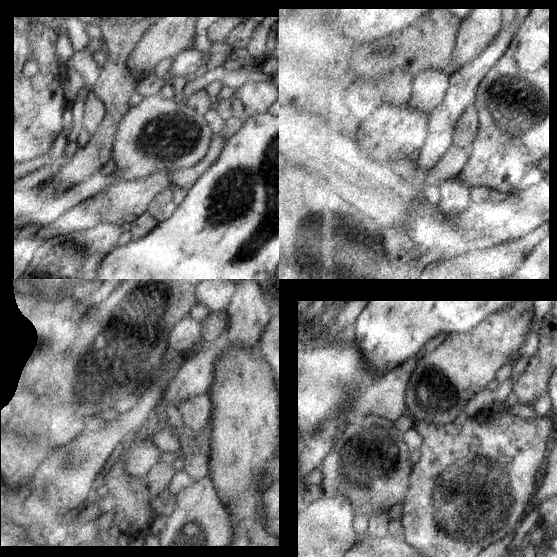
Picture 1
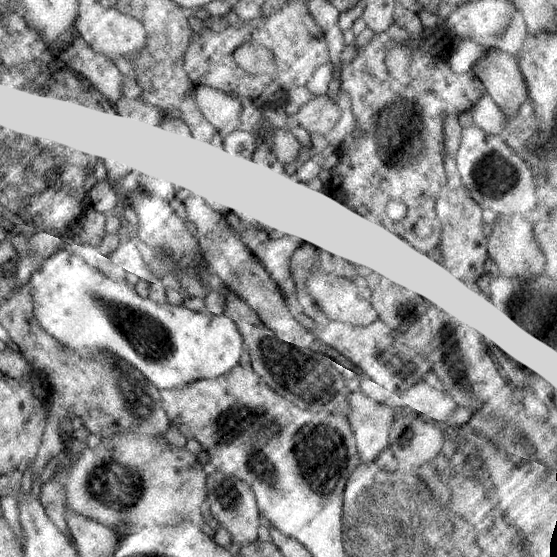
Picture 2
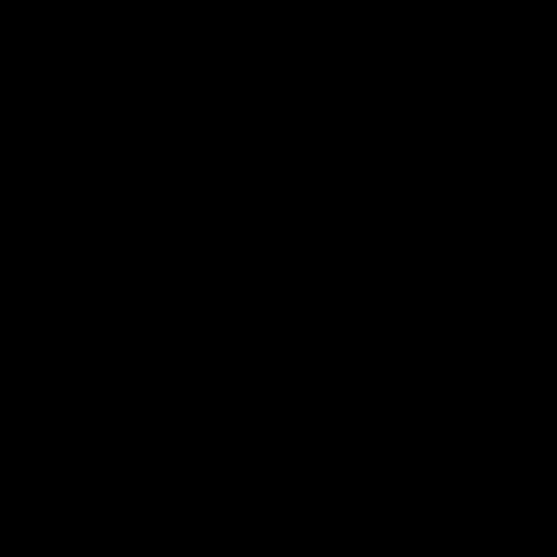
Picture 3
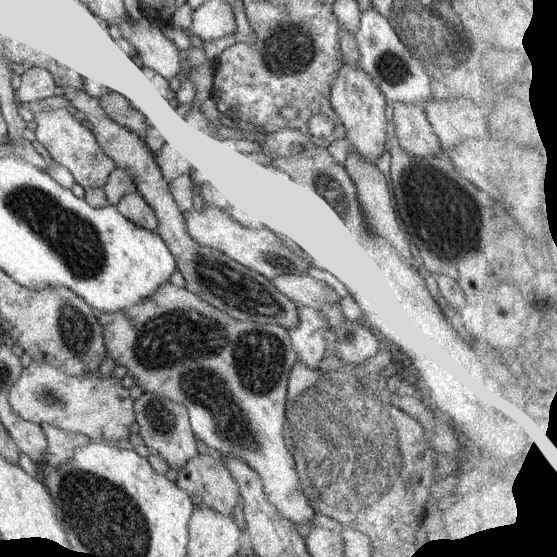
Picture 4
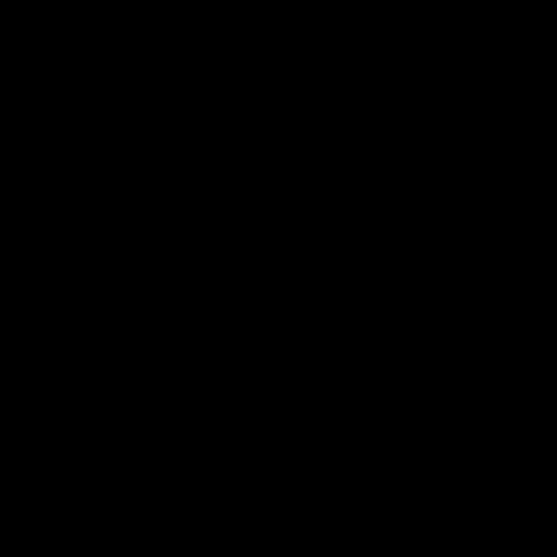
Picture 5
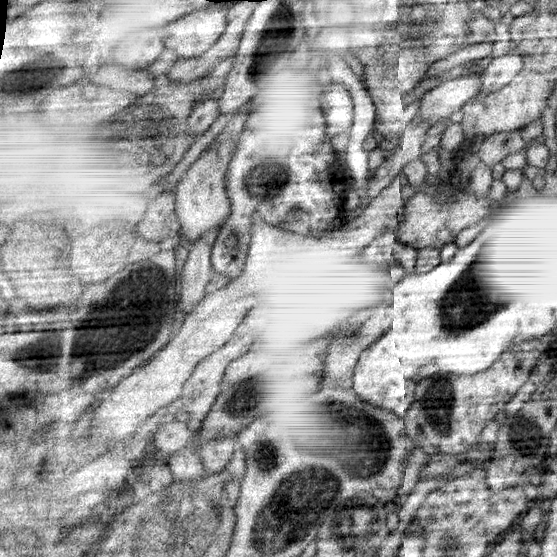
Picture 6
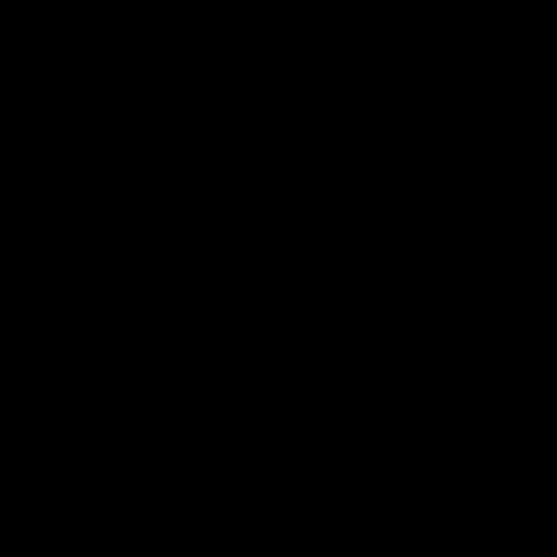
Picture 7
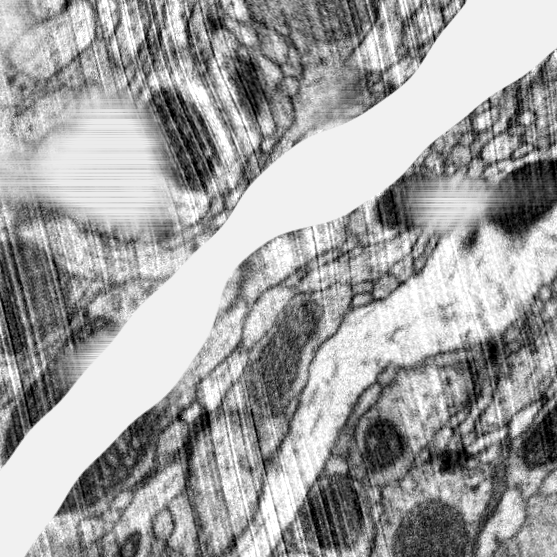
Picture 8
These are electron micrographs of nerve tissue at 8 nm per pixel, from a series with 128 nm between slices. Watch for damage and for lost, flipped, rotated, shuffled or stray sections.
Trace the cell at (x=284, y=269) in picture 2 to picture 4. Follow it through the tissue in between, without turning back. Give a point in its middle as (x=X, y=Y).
(x=112, y=105)

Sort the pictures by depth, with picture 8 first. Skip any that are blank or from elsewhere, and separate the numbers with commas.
8, 1, 6, 4, 2

